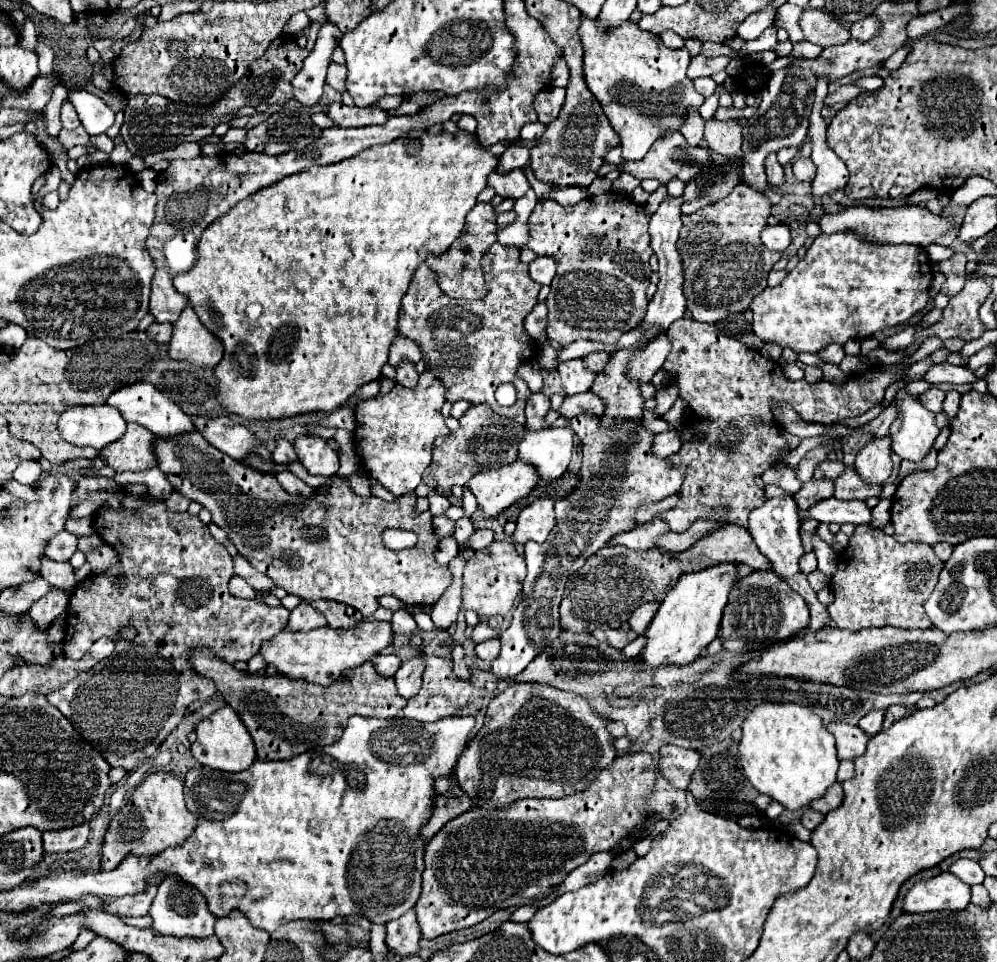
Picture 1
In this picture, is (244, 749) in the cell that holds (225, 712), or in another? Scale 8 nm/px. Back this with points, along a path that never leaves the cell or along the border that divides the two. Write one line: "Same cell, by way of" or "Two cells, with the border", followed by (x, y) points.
Same cell, by way of (236, 730)

